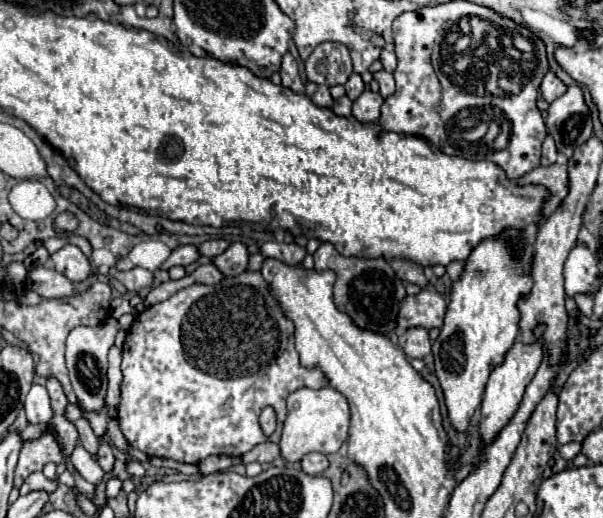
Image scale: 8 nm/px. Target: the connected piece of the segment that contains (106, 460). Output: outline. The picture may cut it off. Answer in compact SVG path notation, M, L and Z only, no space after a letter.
M100 438L100 466L102 466L102 470L106 472L106 474L112 474L112 468L114 468L114 452L112 452L112 448L106 444L106 442L102 442L102 438Z

